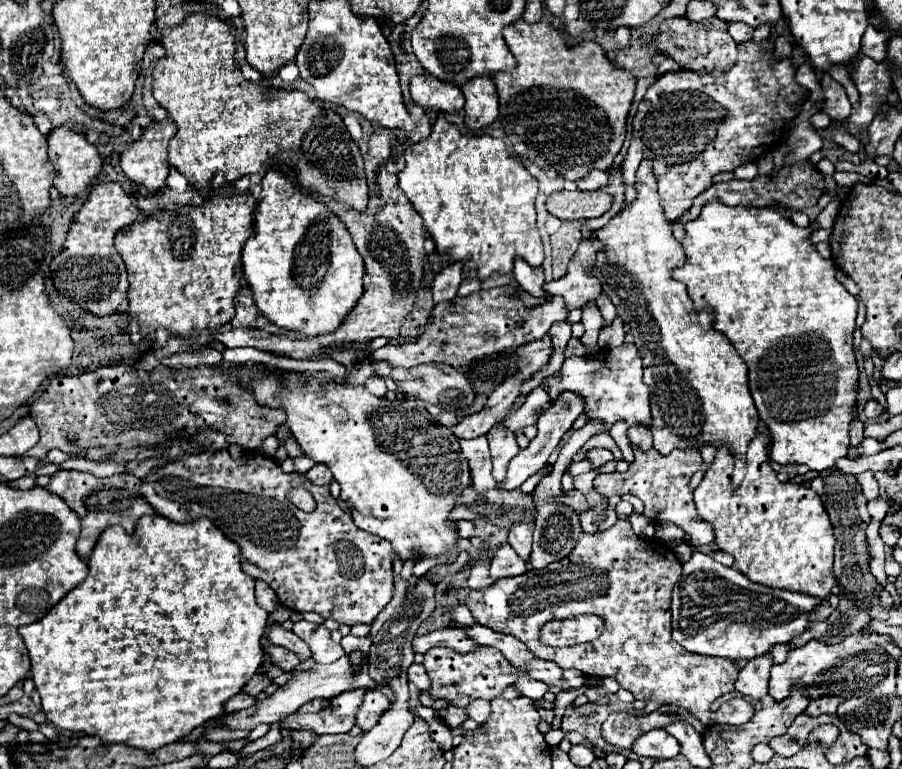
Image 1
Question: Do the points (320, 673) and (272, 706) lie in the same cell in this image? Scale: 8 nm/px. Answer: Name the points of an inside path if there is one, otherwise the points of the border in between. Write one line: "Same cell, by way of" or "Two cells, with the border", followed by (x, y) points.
Same cell, by way of (297, 689)

